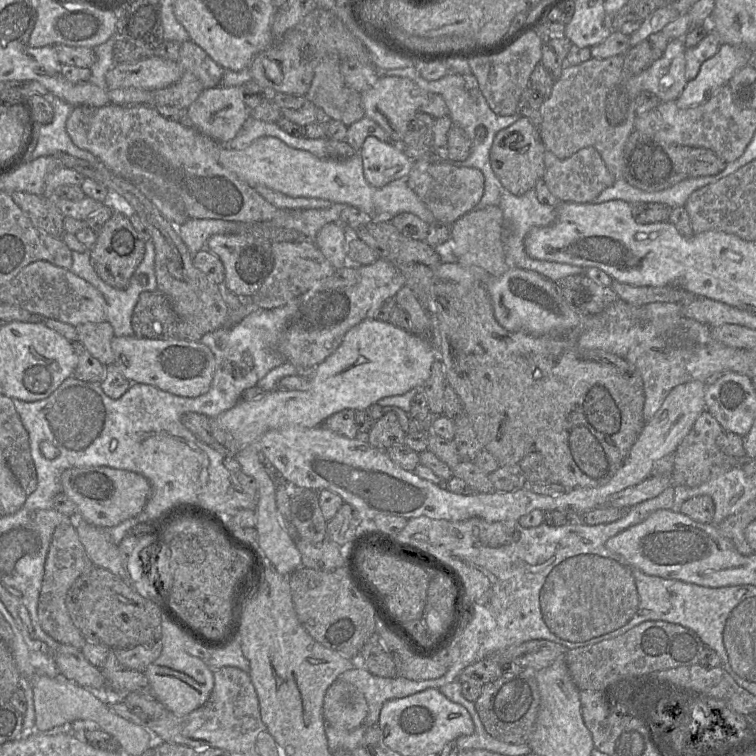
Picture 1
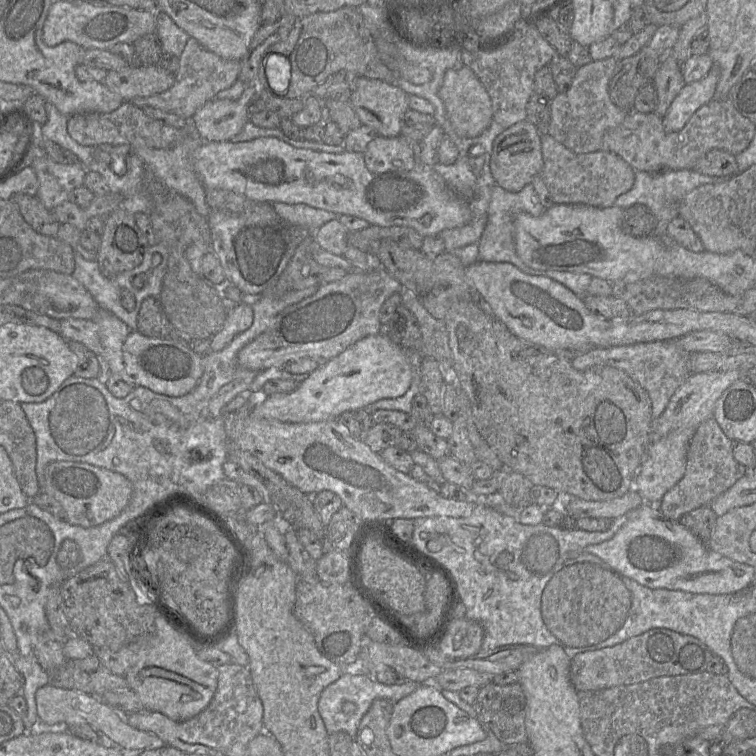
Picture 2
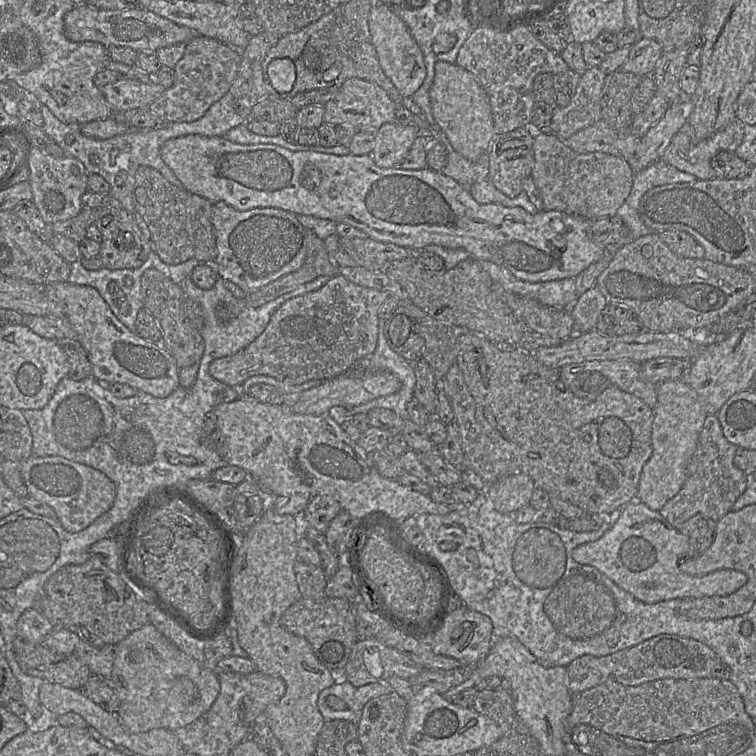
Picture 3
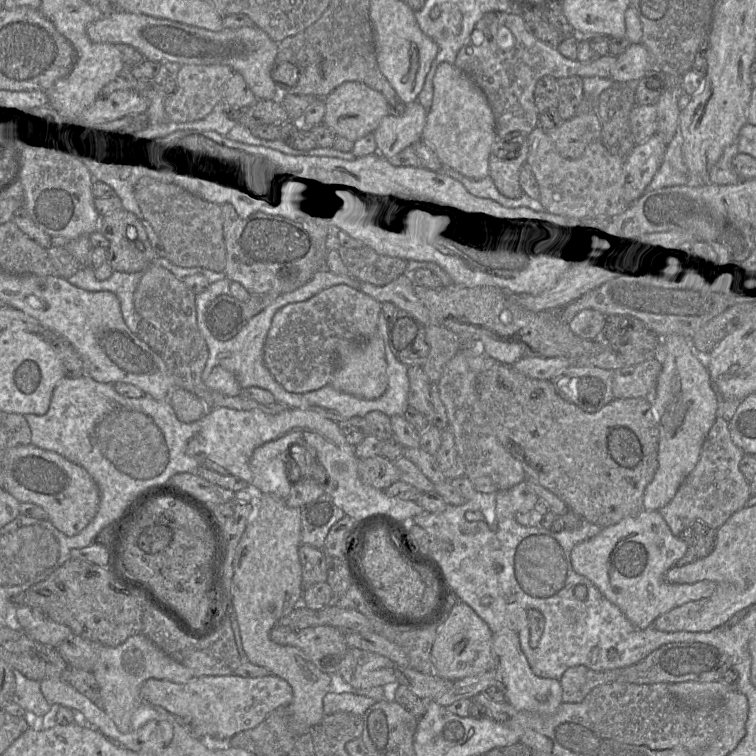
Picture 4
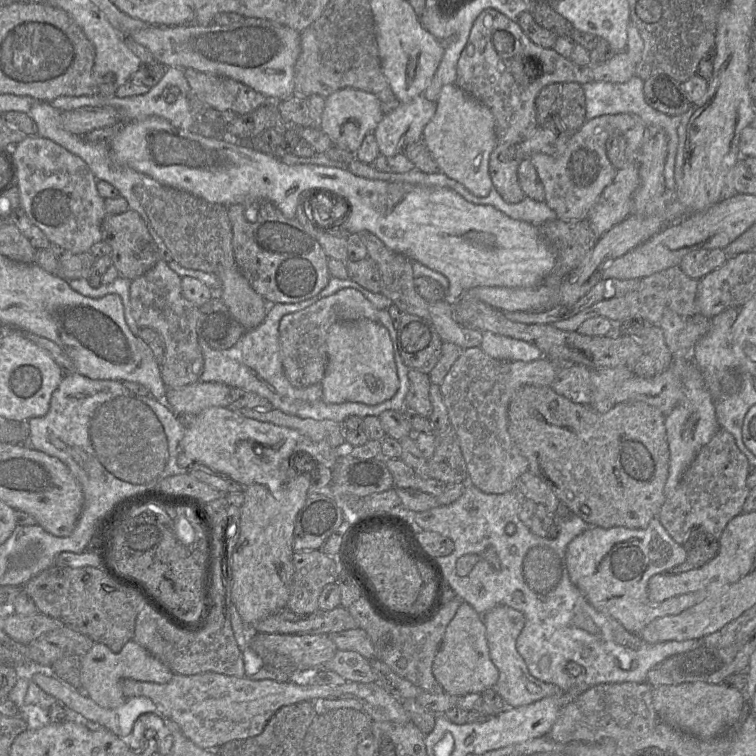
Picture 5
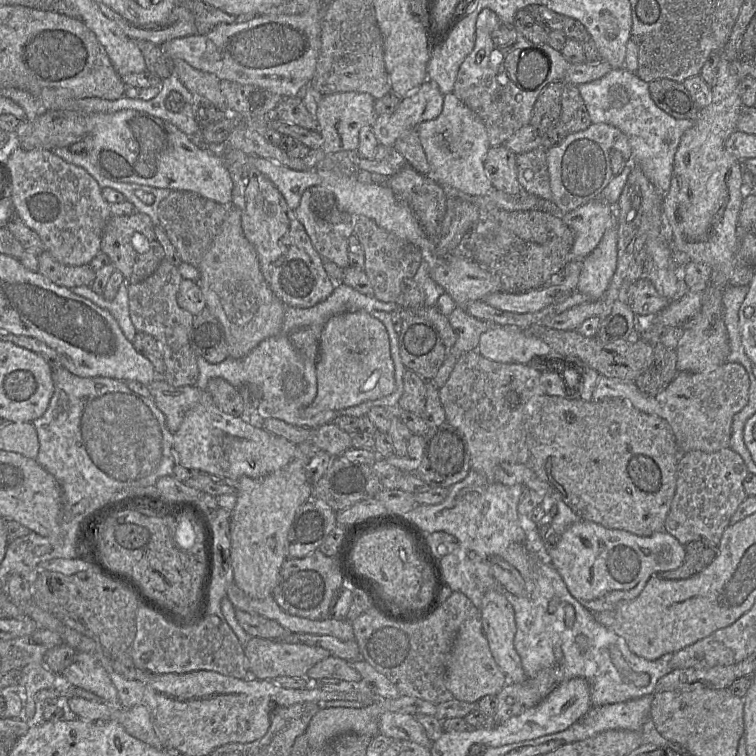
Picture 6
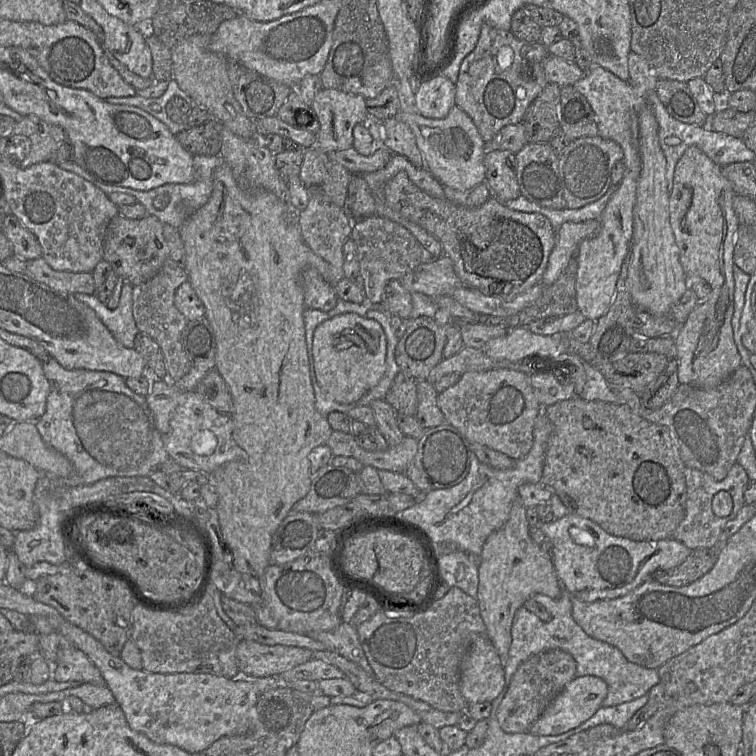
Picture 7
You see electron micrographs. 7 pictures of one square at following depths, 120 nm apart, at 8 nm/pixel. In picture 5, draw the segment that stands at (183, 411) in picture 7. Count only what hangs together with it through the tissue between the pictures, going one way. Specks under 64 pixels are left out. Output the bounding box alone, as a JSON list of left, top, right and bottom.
[180,407,337,489]

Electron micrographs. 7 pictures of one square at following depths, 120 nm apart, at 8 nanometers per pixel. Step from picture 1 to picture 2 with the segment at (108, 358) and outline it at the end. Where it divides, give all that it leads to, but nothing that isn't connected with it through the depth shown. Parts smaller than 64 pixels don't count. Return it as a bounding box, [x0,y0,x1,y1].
[59,319,102,357]

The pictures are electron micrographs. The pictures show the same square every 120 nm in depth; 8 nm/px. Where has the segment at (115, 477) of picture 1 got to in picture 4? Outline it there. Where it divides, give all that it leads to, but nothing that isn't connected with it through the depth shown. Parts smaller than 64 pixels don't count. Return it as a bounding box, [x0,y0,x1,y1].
[1,444,100,537]

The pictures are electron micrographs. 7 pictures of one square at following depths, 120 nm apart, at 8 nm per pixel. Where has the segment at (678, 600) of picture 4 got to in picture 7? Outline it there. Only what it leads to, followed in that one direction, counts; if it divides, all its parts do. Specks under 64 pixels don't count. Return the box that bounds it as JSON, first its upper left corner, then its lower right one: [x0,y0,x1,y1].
[541,512,691,603]

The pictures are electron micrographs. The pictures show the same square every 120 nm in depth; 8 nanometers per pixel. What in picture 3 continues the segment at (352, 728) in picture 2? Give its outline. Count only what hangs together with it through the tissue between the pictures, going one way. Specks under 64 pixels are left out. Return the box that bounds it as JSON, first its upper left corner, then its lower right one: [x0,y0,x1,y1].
[317,681,393,725]

